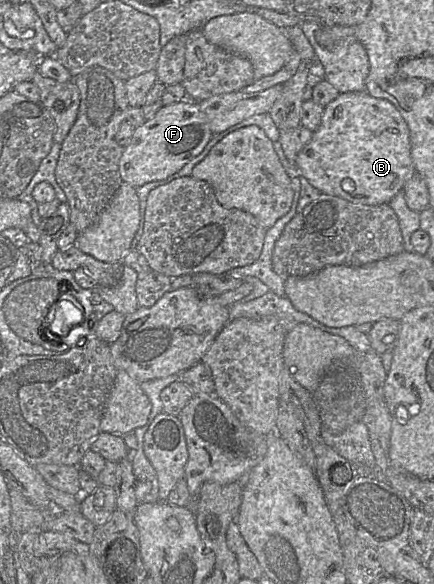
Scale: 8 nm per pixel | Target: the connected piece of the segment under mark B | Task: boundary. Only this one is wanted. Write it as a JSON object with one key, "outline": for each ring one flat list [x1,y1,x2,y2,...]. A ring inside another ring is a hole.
{"outline":[[366,90,340,93,324,108,321,124,295,163,300,175,322,194,340,197,354,204,387,204,415,174,411,157,410,130,398,109,388,100,371,96]]}

